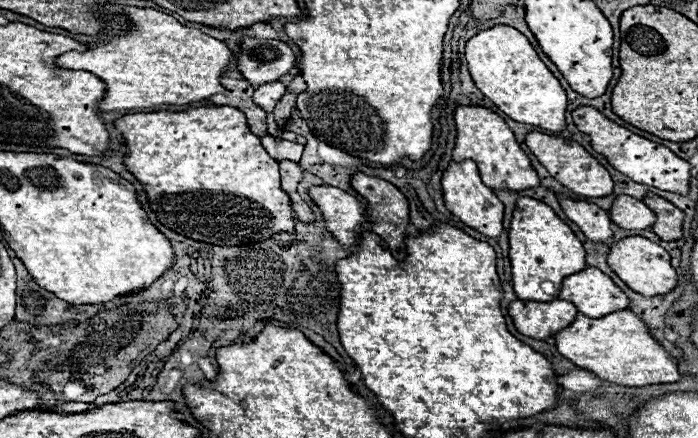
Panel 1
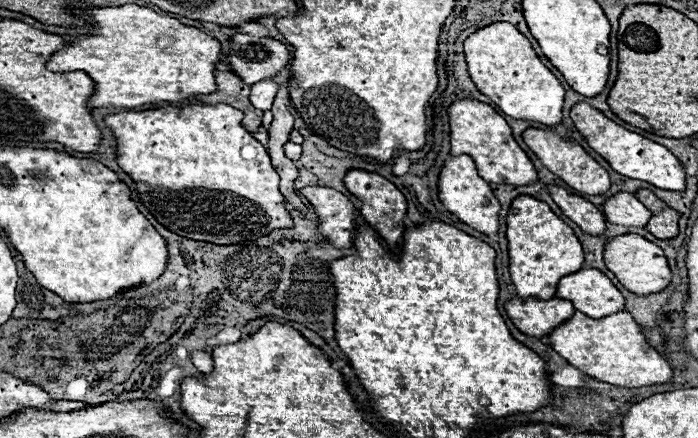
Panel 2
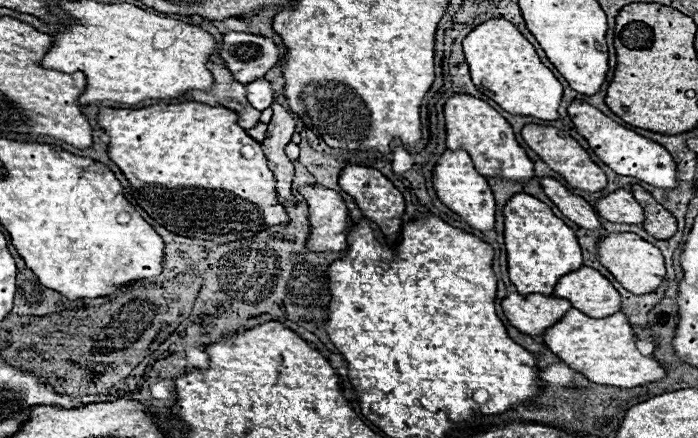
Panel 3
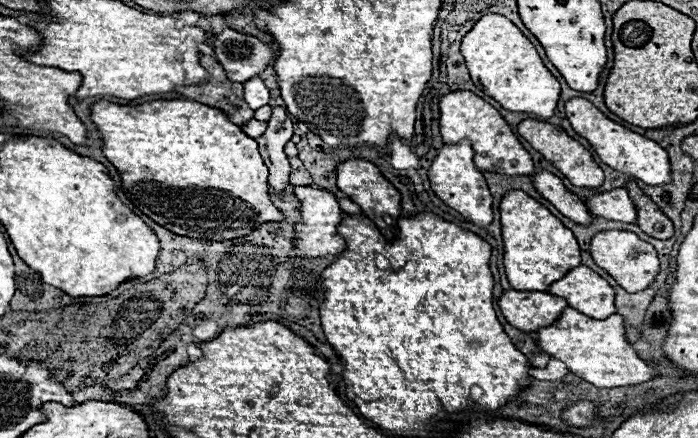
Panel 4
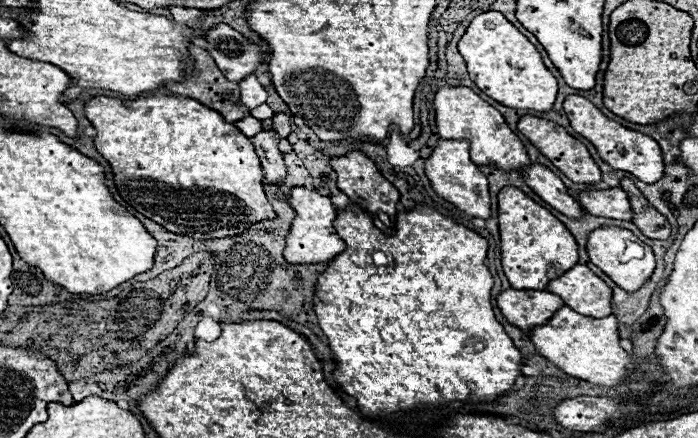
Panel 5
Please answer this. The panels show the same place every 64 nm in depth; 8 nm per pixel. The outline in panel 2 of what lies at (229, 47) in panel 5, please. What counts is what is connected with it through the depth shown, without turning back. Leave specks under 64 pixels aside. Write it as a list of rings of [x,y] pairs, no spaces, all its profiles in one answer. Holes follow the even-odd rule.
[[[234,34],[230,38],[230,48],[226,50],[226,60],[238,78],[246,84],[256,84],[286,68],[290,52],[274,38]]]

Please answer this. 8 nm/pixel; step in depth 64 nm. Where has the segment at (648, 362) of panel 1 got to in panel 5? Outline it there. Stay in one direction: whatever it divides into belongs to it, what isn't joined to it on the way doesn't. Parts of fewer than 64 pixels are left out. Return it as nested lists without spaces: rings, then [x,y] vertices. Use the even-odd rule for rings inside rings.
[[[562,306],[546,324],[532,328],[530,338],[538,354],[548,362],[556,364],[568,376],[600,386],[616,386],[622,384],[628,374],[636,374],[636,364],[632,362],[628,352],[620,348],[616,316],[590,318],[574,312],[572,308]]]

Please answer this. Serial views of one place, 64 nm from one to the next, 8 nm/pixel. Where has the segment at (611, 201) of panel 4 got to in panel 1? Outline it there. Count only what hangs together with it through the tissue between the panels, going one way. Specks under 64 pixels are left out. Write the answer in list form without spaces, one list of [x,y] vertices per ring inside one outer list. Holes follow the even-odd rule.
[[[620,194],[614,198],[610,210],[610,220],[626,230],[646,230],[654,224],[654,212],[642,202],[628,194]]]

